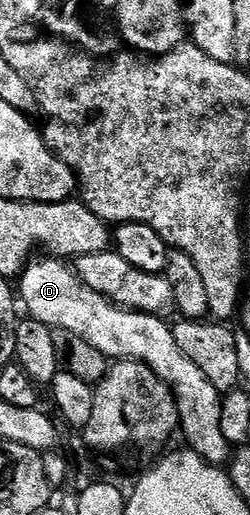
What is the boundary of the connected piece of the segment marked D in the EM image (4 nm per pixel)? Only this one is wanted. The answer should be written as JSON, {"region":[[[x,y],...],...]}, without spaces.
{"region":[[[33,259],[18,277],[18,283],[20,283],[20,288],[18,284],[18,296],[23,307],[24,304],[28,307],[27,315],[31,319],[47,324],[53,330],[58,328],[70,330],[70,334],[78,334],[78,338],[86,338],[86,342],[90,342],[90,346],[96,347],[97,350],[102,350],[102,354],[107,356],[109,361],[137,360],[148,366],[171,390],[172,397],[176,400],[180,415],[179,431],[182,436],[184,432],[184,440],[188,443],[185,445],[191,451],[197,452],[208,464],[227,465],[234,448],[233,445],[226,442],[226,438],[222,434],[222,406],[220,405],[222,394],[212,385],[210,378],[206,378],[206,374],[202,374],[202,370],[198,370],[198,366],[194,366],[194,362],[190,362],[190,358],[186,358],[186,354],[182,354],[178,342],[174,342],[174,334],[169,321],[164,321],[164,318],[160,316],[151,316],[145,312],[133,312],[130,308],[121,308],[119,304],[113,304],[102,294],[86,287],[77,276],[75,267],[68,265],[67,268],[64,265],[67,263],[63,259],[44,259],[48,260]]]}

